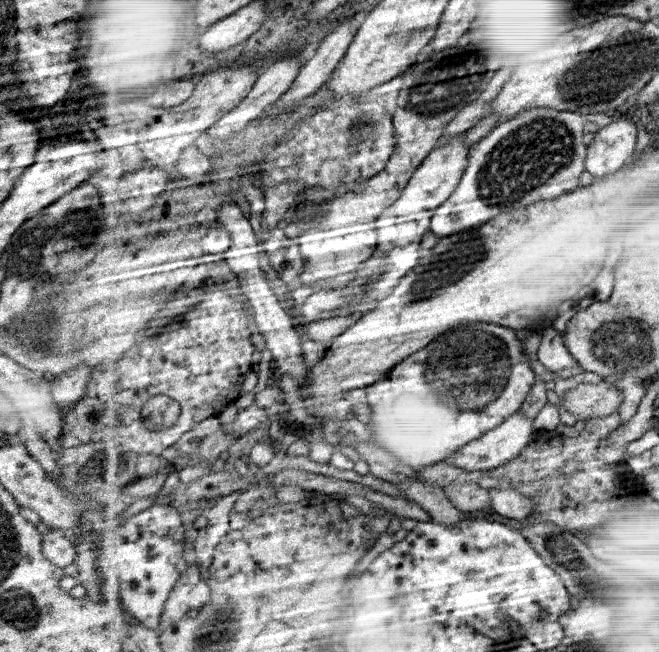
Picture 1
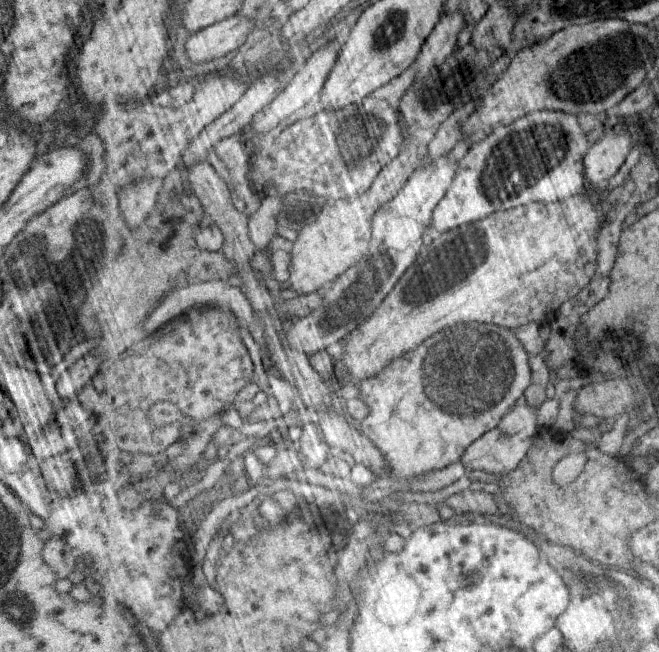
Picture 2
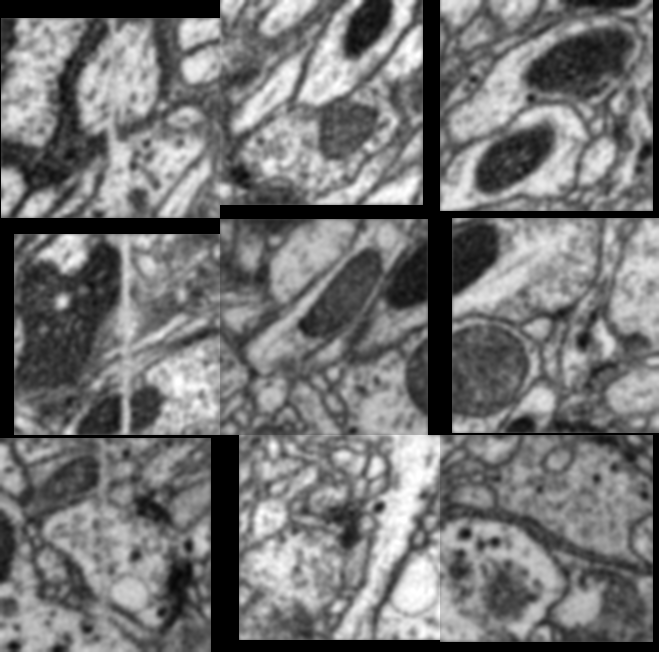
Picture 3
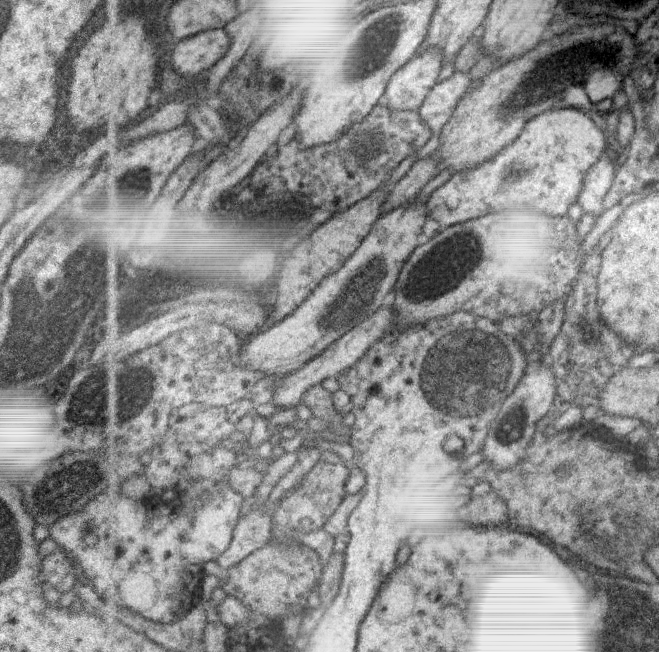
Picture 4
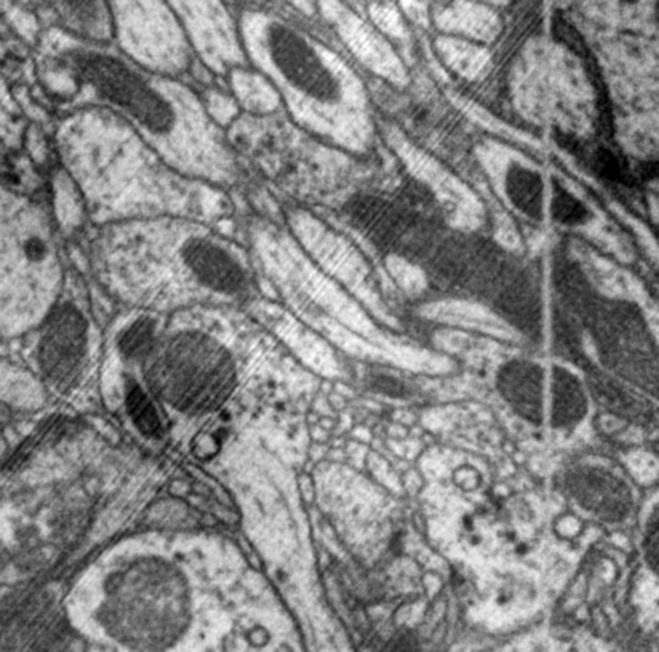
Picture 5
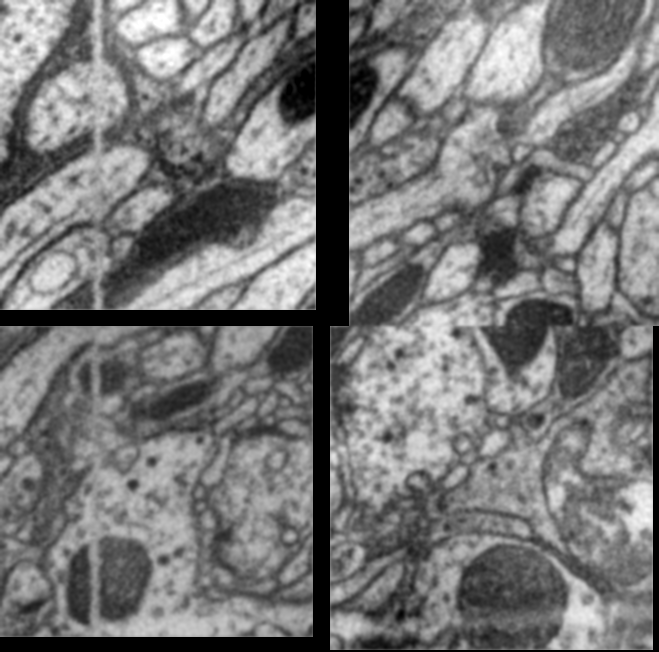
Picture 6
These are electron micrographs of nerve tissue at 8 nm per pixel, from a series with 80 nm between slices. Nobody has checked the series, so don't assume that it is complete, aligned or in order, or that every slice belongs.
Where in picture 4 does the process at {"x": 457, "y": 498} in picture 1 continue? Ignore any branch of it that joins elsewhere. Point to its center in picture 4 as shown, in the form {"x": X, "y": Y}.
{"x": 490, "y": 510}

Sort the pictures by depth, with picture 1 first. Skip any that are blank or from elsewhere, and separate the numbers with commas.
1, 2, 3, 4, 5, 6

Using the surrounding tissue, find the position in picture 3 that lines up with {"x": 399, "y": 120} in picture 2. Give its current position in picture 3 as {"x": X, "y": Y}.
{"x": 382, "y": 107}

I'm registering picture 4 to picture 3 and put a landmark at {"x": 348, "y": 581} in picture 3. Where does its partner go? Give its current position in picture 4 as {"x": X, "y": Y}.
{"x": 329, "y": 593}

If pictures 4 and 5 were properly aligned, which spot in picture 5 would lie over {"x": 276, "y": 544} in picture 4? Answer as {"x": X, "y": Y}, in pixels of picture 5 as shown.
{"x": 382, "y": 544}

